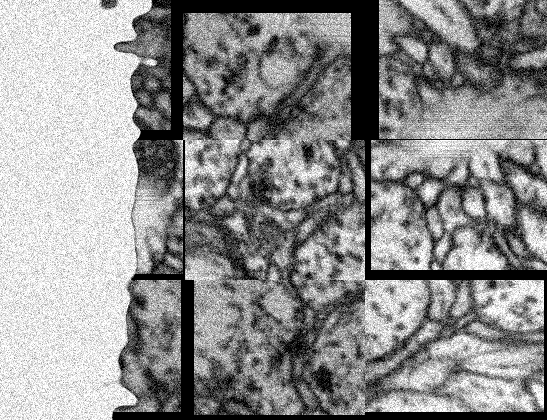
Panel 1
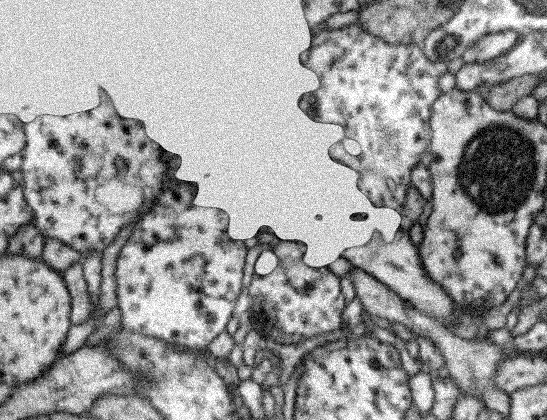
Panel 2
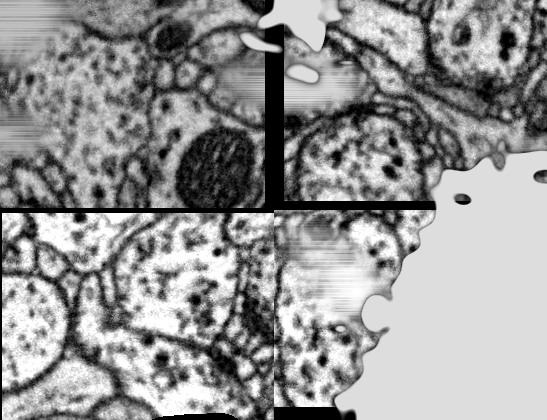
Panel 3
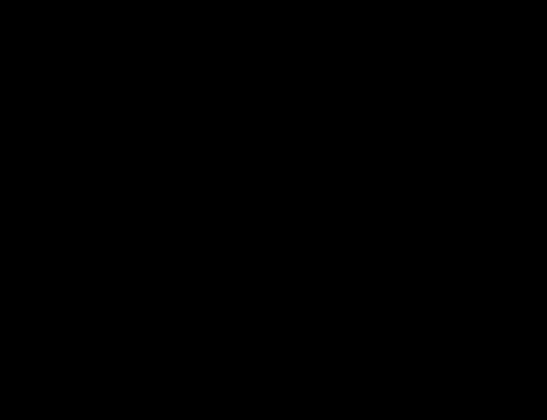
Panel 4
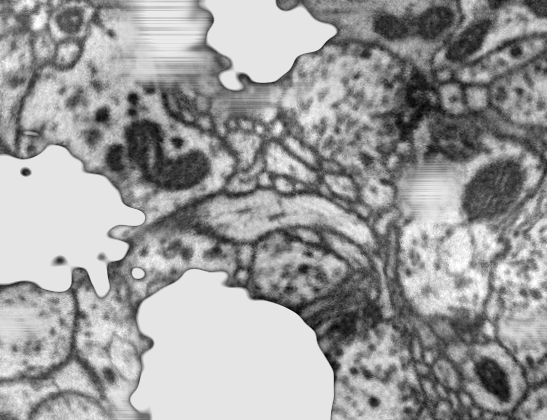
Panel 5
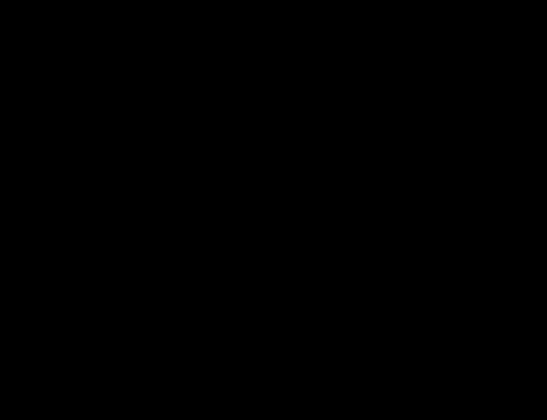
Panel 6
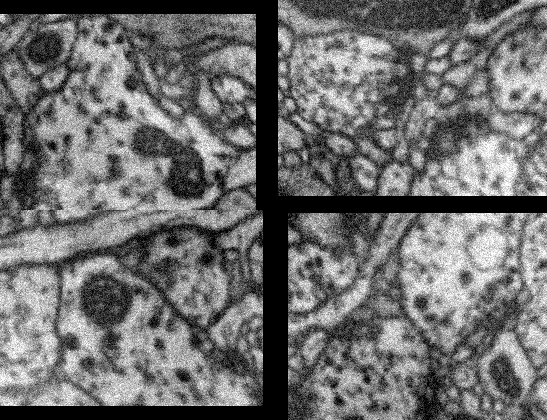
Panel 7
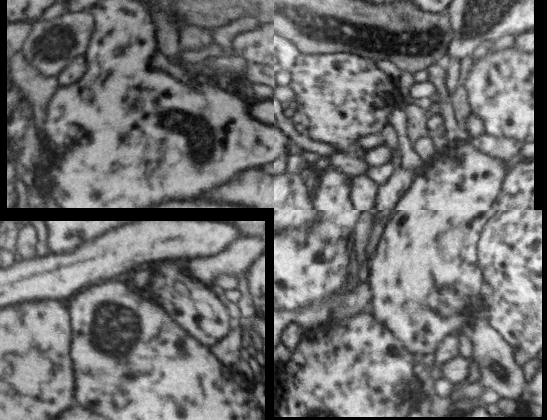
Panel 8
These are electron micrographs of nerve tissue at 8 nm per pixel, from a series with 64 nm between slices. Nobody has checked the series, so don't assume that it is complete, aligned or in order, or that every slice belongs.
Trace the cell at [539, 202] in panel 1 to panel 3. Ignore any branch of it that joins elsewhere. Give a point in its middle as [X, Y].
[31, 184]

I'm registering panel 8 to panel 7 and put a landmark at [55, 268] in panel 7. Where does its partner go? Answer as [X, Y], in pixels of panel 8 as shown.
[62, 300]

